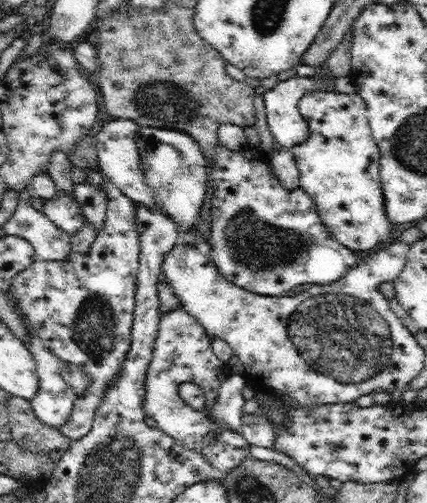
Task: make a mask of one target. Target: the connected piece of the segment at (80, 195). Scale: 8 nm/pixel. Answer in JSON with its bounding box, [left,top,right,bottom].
[73,184,108,231]

